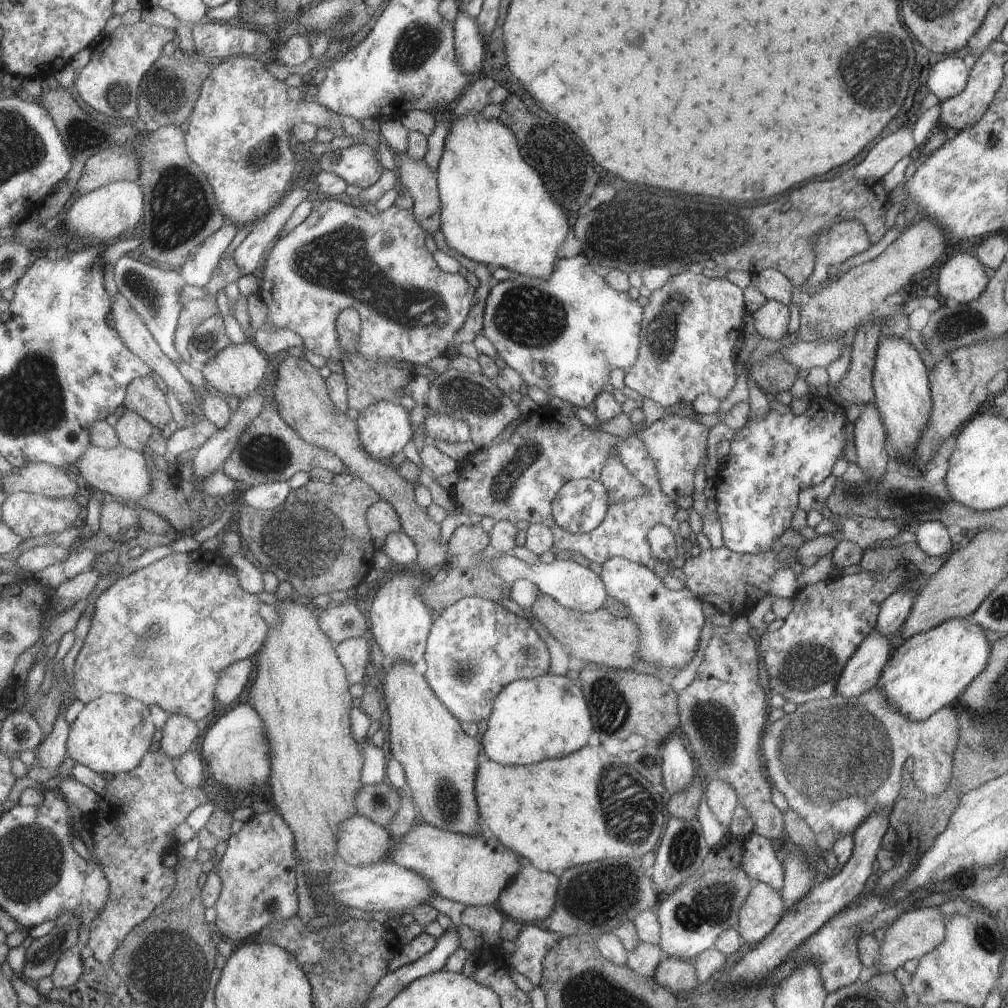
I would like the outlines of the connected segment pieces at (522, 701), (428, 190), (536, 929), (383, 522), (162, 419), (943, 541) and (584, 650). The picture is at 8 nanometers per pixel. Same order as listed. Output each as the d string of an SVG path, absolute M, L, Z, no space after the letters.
M547 674L535 680L509 684L495 700L495 712L483 734L485 754L503 766L533 766L545 760L561 760L583 750L591 738L593 716L583 690L567 676Z
M393 152L393 158L397 166L397 184L415 200L415 218L423 224L427 232L435 234L443 228L443 200L437 170L433 170L427 160L417 160L409 152Z
M525 924L515 940L515 952L511 954L511 966L527 976L533 986L541 986L545 978L545 958L561 942L561 934L555 934L541 924Z
M381 500L369 510L369 524L371 524L375 548L379 550L385 548L385 542L389 540L389 536L395 536L397 532L403 530L403 520L399 512L387 500Z
M153 376L139 378L129 386L125 408L149 420L159 430L163 430L163 426L173 418L169 392L163 392L153 380Z
M925 522L919 524L915 530L915 542L919 546L919 550L931 558L939 558L939 556L947 556L955 546L957 540L949 538L945 532L945 524L941 522Z
M539 594L533 610L533 618L545 626L545 630L557 638L561 644L565 644L573 658L579 658L585 664L599 664L609 666L617 670L629 670L629 666L639 660L639 624L633 618L617 618L607 610L605 606L597 612L577 612L567 606L563 606L559 600L547 594Z

